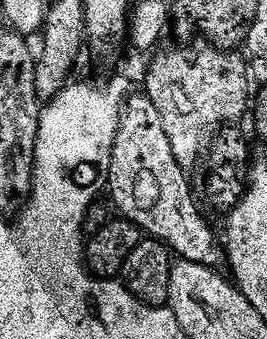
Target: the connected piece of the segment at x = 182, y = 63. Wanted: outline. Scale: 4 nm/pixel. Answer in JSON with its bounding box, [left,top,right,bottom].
[144,48,251,170]

